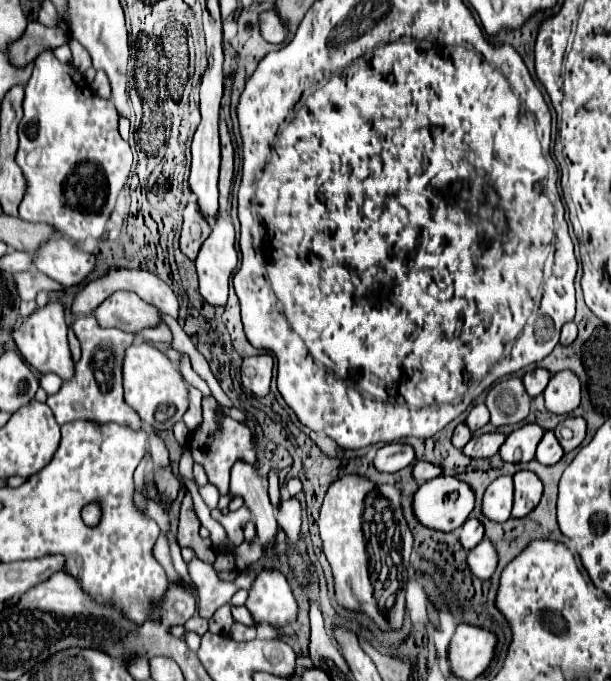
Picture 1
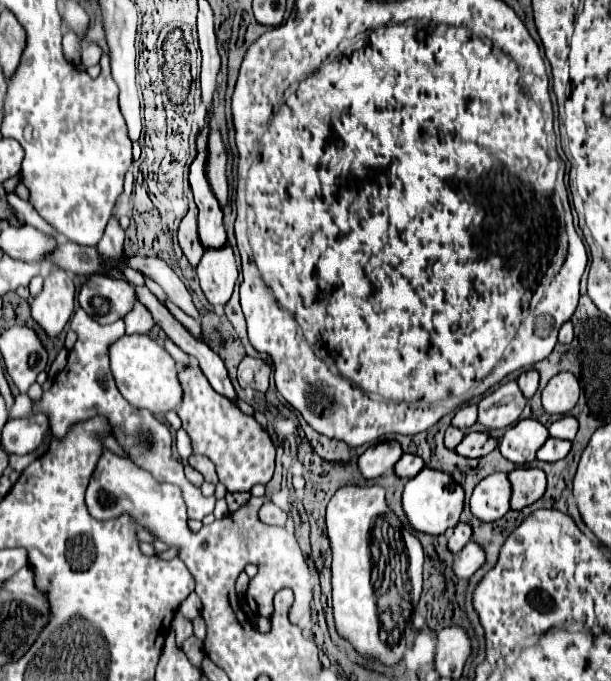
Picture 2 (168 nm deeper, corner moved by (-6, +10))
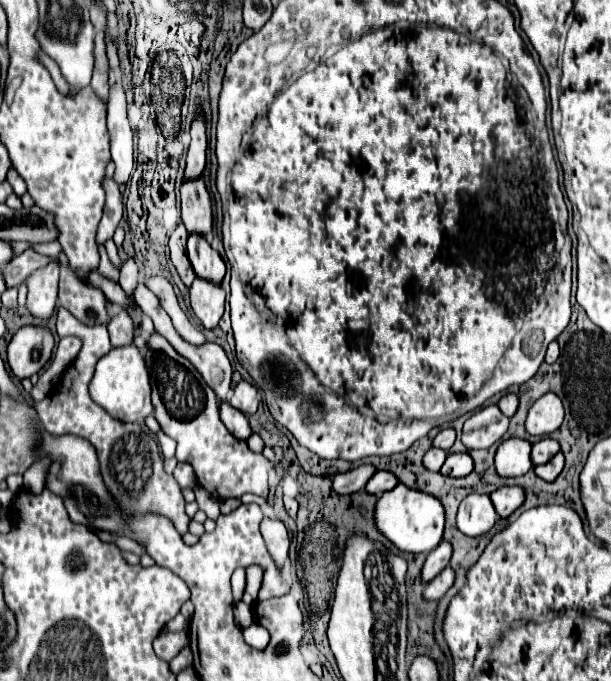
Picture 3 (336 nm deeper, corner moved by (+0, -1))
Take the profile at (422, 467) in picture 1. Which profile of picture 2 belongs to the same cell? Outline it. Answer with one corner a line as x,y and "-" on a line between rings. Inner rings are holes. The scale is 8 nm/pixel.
404,453
404,455
396,461
396,465
394,465
394,473
396,473
398,477
402,477
402,479
410,479
410,477
414,477
422,467
424,467
424,465
422,465
422,459
418,459
416,455

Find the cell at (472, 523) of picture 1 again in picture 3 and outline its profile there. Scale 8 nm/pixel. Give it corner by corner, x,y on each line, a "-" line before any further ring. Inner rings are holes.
440,542
426,558
426,564
422,568
422,582
430,582
434,576
438,576
446,566
452,556
452,544

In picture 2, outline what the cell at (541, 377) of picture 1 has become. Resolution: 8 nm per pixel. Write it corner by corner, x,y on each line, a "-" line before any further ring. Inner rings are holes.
530,369
530,371
522,373
522,375
516,379
516,383
518,383
522,395
524,395
526,399
530,399
530,397
536,393
536,389
538,389
538,371

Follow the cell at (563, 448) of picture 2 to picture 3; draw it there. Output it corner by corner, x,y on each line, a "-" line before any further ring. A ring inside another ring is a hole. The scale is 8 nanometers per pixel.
558,452
552,460
548,460
548,464
538,464
538,466
534,468
534,472
536,472
536,476
540,476
542,480
552,482
552,480
556,480
556,476
562,472
562,468
564,468
564,454

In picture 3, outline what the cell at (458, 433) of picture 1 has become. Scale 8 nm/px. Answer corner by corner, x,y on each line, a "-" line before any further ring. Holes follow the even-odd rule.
430,448
430,450
426,452
426,456
424,456
424,466
426,466
428,470
438,472
438,470
442,468
446,456
448,456
446,450
442,450
442,448

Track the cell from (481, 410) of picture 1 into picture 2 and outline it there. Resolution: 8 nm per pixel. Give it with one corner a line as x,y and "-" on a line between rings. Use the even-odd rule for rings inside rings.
468,405
464,409
460,409
454,419
452,419
452,427
458,427
458,429
468,429
470,425
476,423
476,405

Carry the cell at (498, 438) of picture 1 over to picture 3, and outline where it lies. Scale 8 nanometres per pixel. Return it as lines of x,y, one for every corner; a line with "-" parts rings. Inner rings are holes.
460,452
460,454
448,454
440,472
446,476
462,478
462,476
468,476
472,470
474,470
472,456
468,452

